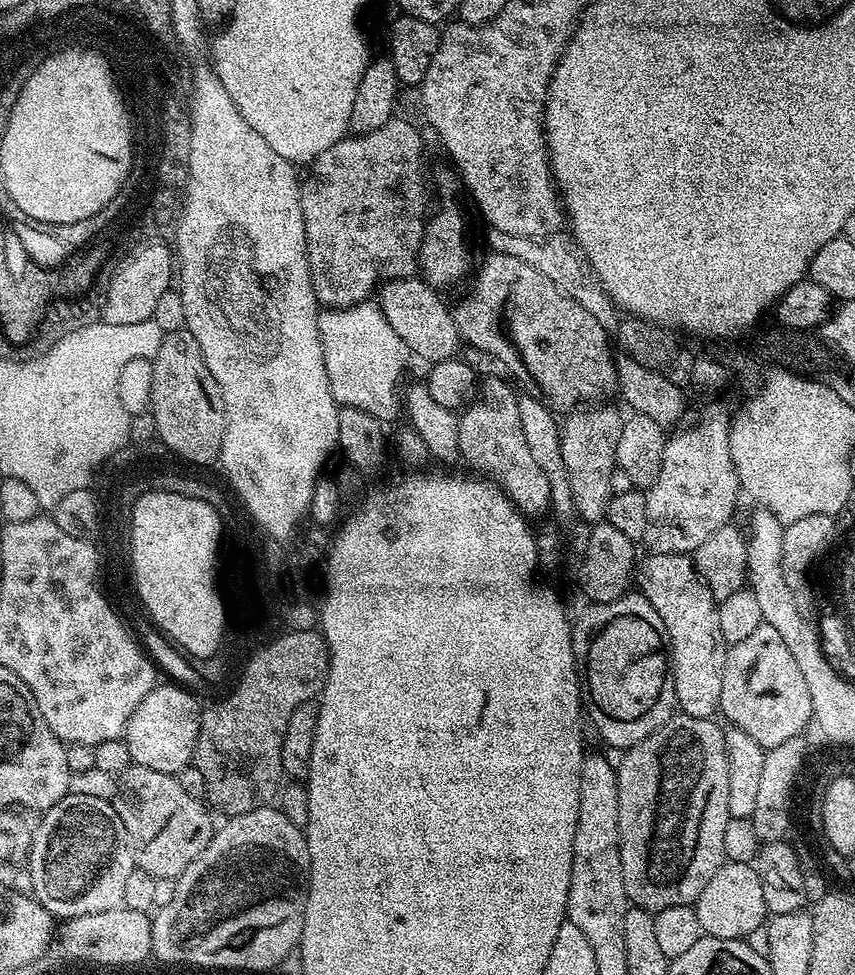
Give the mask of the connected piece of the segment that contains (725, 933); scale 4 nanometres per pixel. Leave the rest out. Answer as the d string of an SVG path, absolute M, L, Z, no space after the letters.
M725 862L718 874L706 882L706 890L702 890L694 907L701 933L723 940L744 940L751 932L761 928L769 915L766 898L762 898L762 882L752 864Z

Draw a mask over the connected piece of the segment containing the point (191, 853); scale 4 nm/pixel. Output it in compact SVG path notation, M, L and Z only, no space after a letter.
M132 764L118 776L114 803L118 818L130 826L136 867L146 870L146 874L158 880L175 880L212 843L213 813L203 799L186 794L186 790L178 786L173 773Z

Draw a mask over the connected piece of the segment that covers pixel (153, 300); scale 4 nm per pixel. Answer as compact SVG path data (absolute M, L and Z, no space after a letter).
M169 245L146 246L135 249L133 256L117 270L104 292L103 323L130 326L130 322L146 322L157 315L160 299L174 284L174 254Z

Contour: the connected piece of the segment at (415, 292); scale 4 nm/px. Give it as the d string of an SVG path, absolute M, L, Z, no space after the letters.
M416 276L385 281L378 290L378 303L390 328L401 338L413 357L428 360L430 364L453 359L461 343L451 309L437 294L428 282Z

